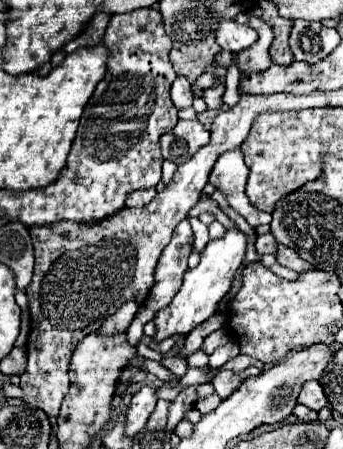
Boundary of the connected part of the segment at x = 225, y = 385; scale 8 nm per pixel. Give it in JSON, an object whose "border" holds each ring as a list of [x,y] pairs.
{"border":[[[221,369],[221,371],[217,373],[217,377],[215,377],[211,383],[213,383],[213,387],[215,387],[215,393],[217,393],[221,399],[227,399],[233,391],[239,389],[239,385],[241,385],[245,379],[249,379],[249,377],[257,375],[257,373],[259,373],[257,369],[255,369],[253,373],[251,373],[249,369],[247,369],[247,371],[241,371],[241,373]]]}

